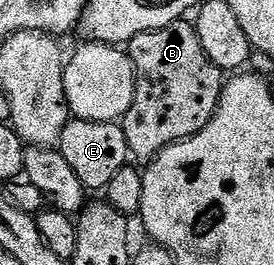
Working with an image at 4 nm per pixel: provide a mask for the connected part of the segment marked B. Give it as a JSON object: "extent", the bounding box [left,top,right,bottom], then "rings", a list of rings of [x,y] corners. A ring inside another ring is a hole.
{"extent":[122,19,226,162],"rings":[[[187,19],[176,20],[170,26],[162,26],[162,30],[138,34],[126,45],[126,51],[136,71],[134,102],[122,118],[128,155],[133,161],[151,162],[162,150],[190,139],[206,127],[216,113],[220,95],[224,93],[226,76],[218,66],[214,66],[214,62],[210,62],[210,58],[206,58],[206,50],[202,50],[202,42],[198,42],[196,25]]]}

